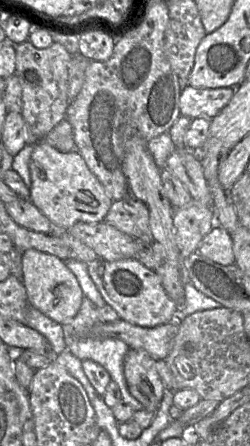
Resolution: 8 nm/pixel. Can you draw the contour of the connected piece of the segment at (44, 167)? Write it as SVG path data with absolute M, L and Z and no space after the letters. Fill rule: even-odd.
M39 141L34 145L29 170L30 201L59 231L68 231L78 222L104 222L113 200L77 150L62 153L48 143Z

